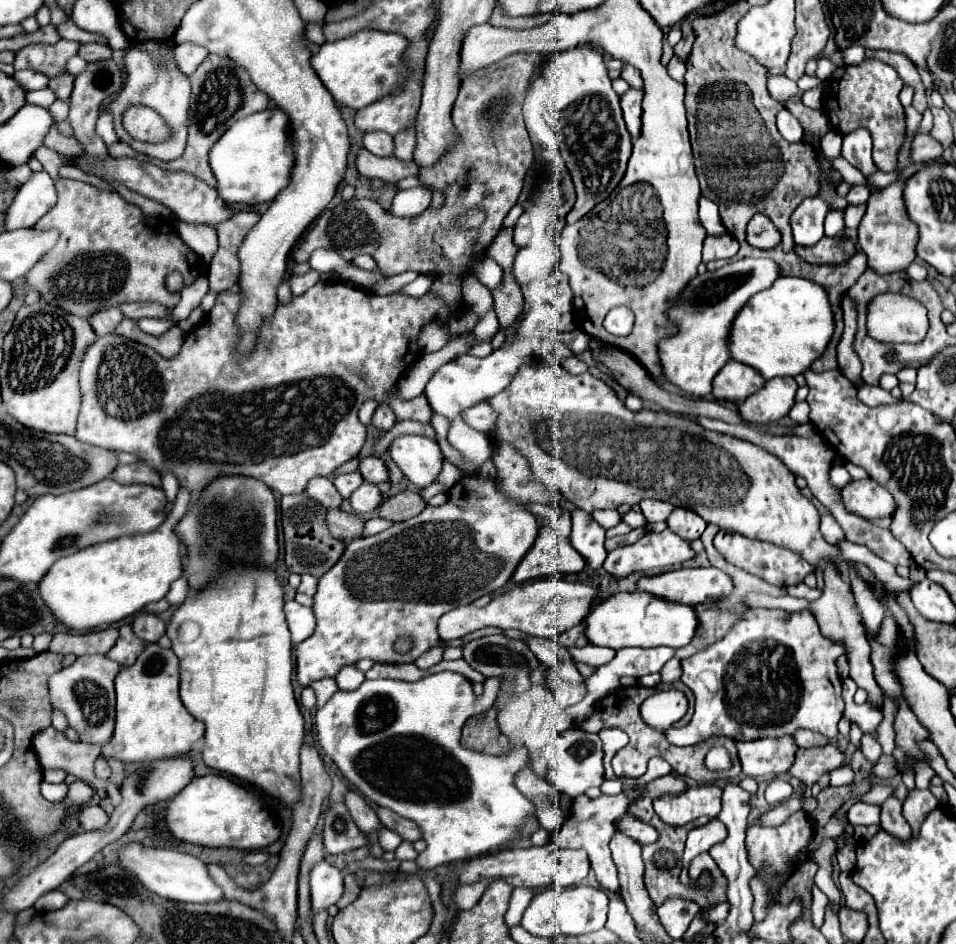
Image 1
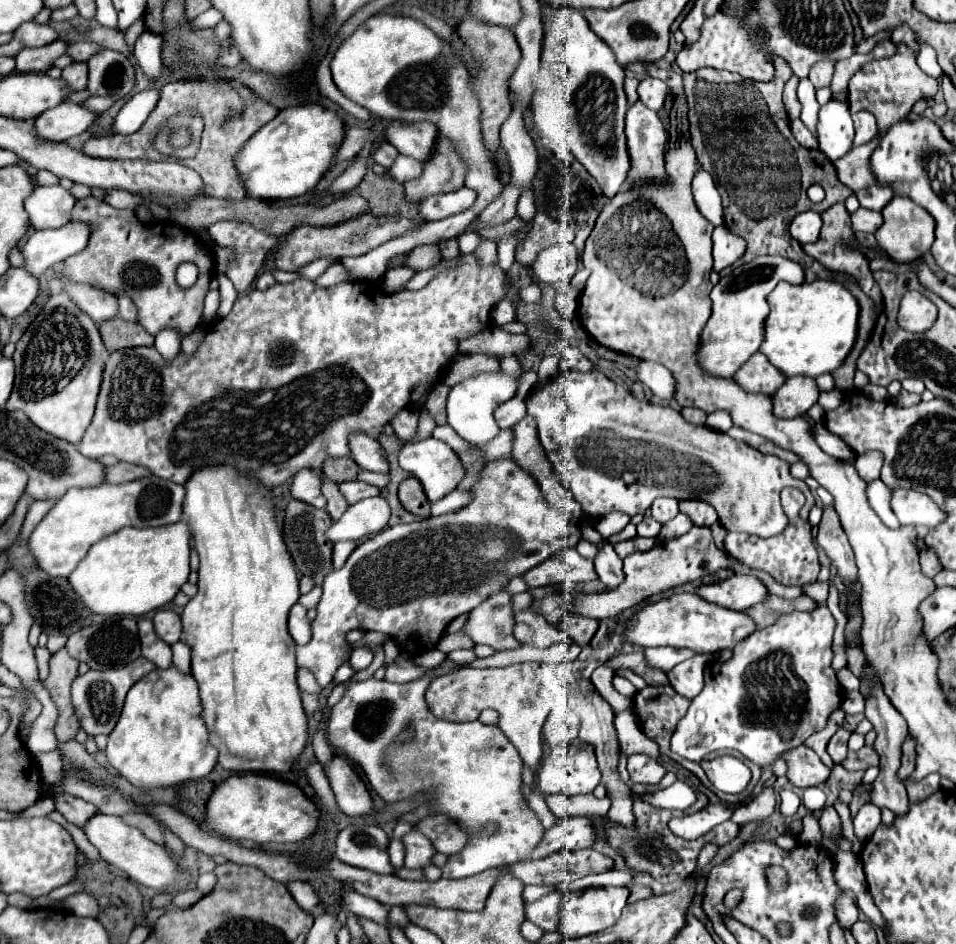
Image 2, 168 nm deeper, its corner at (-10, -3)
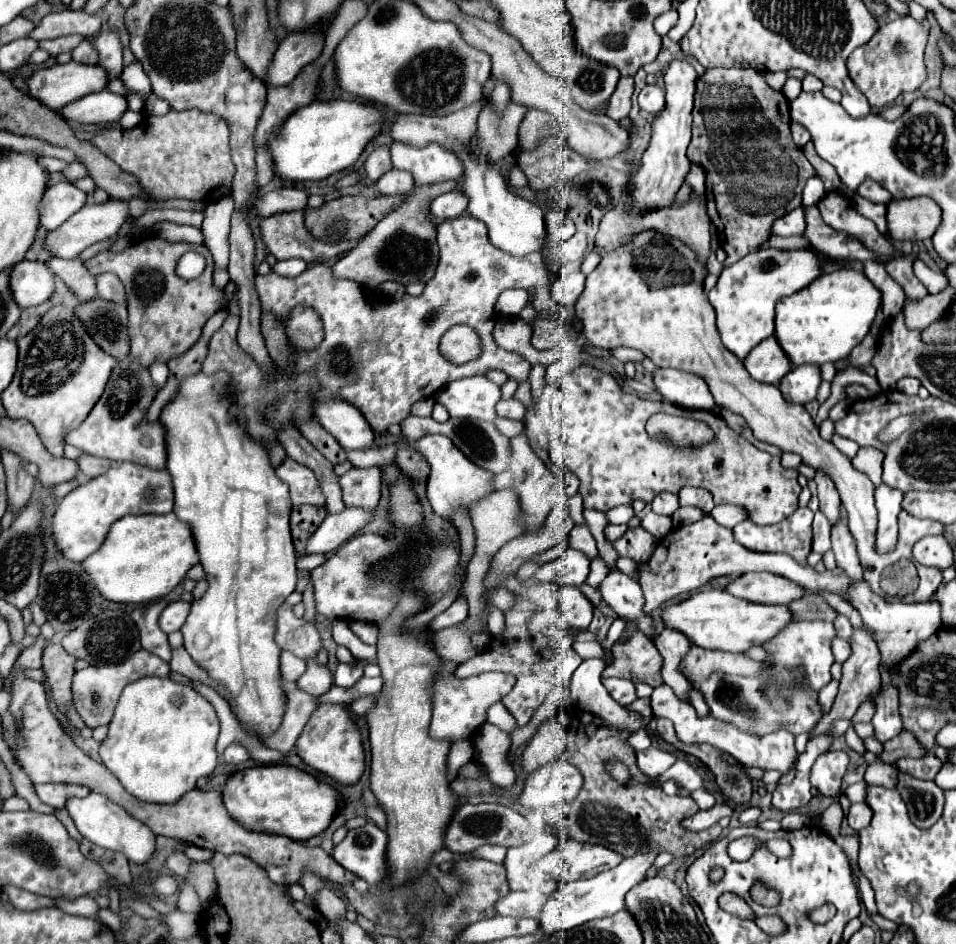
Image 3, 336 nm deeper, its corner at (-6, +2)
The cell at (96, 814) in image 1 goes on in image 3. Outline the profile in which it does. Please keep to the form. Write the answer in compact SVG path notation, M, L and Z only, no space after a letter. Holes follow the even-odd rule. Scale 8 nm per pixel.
M46 783L46 785L34 785L36 795L42 803L62 809L66 805L68 797L86 797L90 793L84 785L72 785L72 783Z

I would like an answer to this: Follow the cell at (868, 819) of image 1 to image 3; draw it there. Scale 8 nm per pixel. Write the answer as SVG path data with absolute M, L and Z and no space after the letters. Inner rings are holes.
M854 803L854 805L850 805L846 819L848 819L850 829L854 829L858 833L860 829L864 829L864 827L870 825L870 821L872 821L872 809L868 809L866 803Z

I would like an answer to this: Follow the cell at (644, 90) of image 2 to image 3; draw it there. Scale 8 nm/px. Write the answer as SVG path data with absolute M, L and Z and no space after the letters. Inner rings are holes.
M646 85L638 95L638 105L642 111L648 113L660 113L664 109L664 91L654 85Z

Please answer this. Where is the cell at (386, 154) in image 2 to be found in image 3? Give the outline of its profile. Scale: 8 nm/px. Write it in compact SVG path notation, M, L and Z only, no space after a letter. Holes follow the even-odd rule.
M376 147L370 155L368 155L368 159L366 159L366 163L364 163L364 173L366 173L366 177L370 179L370 181L378 181L380 179L380 175L384 175L384 173L388 173L392 169L392 161L390 161L390 149L388 147Z

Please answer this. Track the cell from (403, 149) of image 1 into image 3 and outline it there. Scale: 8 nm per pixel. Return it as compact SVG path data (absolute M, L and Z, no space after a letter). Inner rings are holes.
M396 169L388 171L388 175L382 175L380 181L376 181L376 189L380 191L380 195L406 195L408 191L412 191L412 187L412 175Z

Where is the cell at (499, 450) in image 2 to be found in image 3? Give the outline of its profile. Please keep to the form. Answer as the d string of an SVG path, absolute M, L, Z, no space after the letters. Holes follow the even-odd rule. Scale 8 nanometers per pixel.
M496 417L496 427L500 429L500 433L504 433L506 437L516 437L520 433L524 433L524 421L514 421L514 419L506 419L506 417Z

